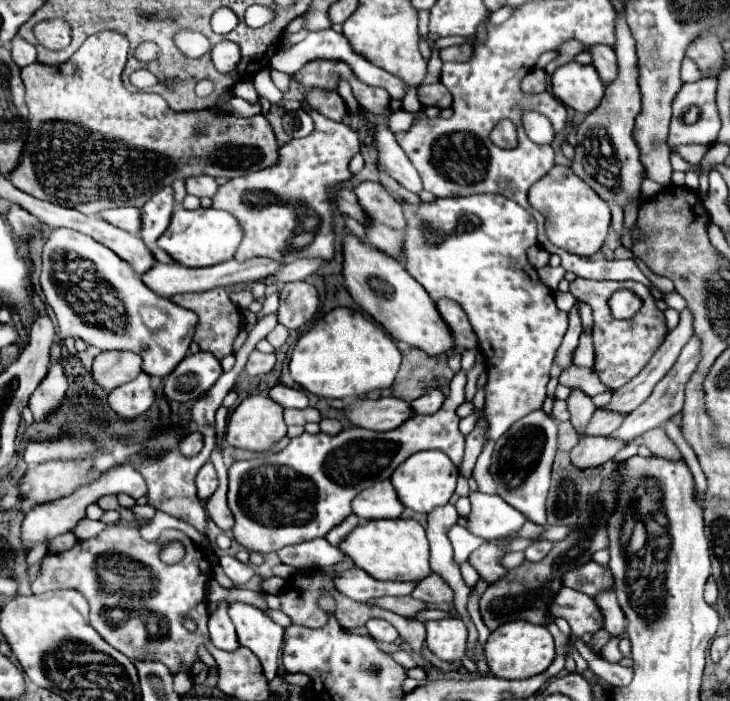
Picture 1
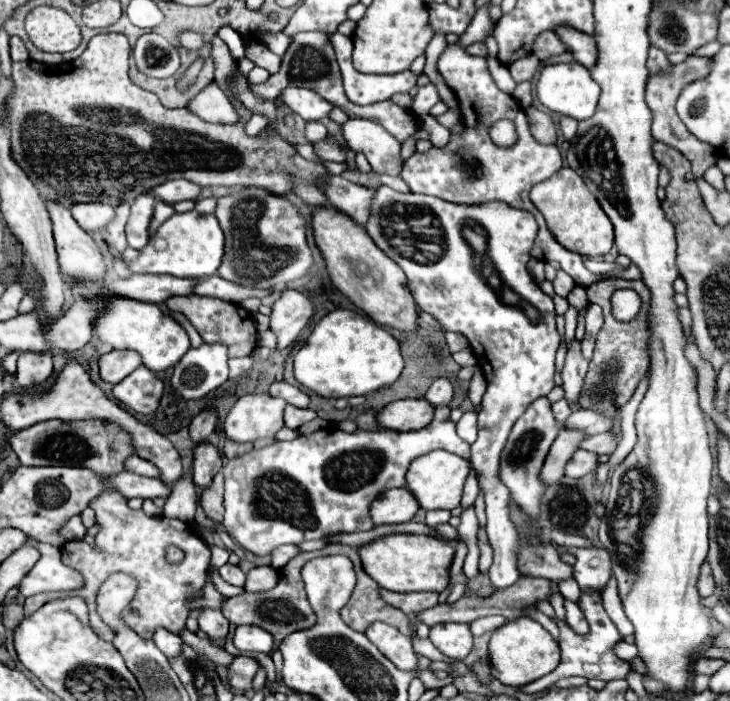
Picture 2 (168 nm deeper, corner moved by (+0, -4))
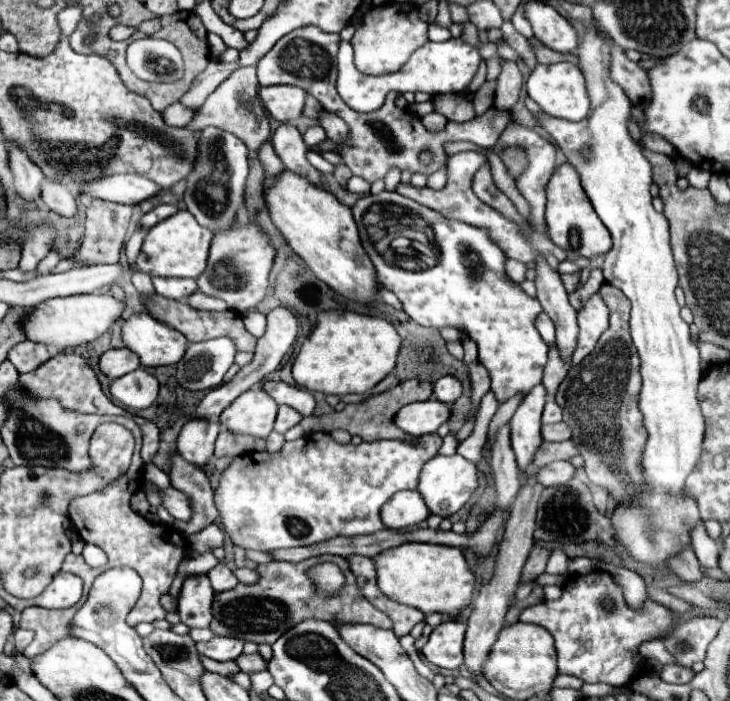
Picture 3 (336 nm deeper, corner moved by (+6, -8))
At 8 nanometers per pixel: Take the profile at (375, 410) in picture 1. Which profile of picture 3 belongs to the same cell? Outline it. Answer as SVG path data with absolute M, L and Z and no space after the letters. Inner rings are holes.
M424 400L424 402L412 402L404 406L394 422L412 436L424 436L436 432L444 422L448 422L452 414L452 406L442 404L438 400Z

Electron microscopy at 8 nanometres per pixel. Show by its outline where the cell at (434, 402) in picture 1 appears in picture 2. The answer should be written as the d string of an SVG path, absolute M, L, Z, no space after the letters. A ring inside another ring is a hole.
M438 378L426 392L426 400L432 404L432 406L442 406L442 404L448 404L452 400L452 394L454 394L454 388L450 384L450 380L446 378Z

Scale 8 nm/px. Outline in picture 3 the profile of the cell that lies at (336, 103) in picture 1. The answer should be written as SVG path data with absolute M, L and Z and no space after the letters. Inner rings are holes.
M260 86L258 96L272 118L290 122L302 116L306 92L298 86Z

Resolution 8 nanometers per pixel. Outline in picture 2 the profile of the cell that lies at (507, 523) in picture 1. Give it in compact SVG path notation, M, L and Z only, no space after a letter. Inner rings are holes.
M564 548L576 556L576 580L582 590L602 592L612 576L610 558L604 548Z

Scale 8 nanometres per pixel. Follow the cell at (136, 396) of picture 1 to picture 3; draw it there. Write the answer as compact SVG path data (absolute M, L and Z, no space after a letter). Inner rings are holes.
M138 368L112 382L110 394L128 410L142 410L152 406L158 396L158 380L144 368Z

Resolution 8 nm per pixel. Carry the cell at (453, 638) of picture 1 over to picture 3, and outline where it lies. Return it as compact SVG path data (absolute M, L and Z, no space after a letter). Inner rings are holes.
M446 620L438 624L426 646L422 648L424 658L446 670L456 670L464 662L462 646L464 646L464 632L466 632L466 622L464 620Z

